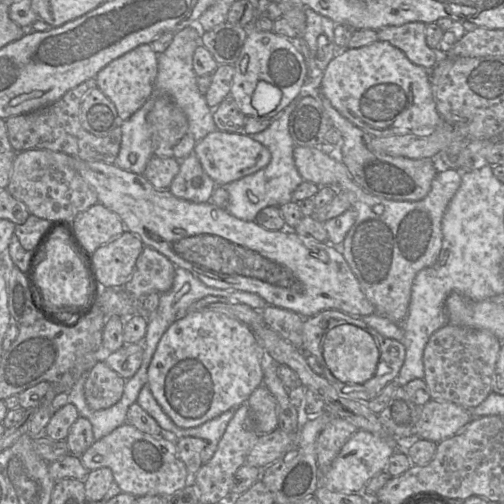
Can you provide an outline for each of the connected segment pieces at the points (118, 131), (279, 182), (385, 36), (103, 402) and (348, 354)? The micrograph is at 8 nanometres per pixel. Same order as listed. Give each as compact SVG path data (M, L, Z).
M96 77L90 78L66 92L57 101L35 111L10 116L6 119L9 141L16 152L32 148L63 152L87 161L115 163L121 148L122 124L105 135L96 135L87 131L80 120L80 107L83 97L97 86Z
M297 97L274 116L265 130L251 135L269 149L271 153L270 162L264 168L252 174L223 185L230 197L227 210L237 218L245 221L256 220L257 214L266 206L276 205L280 207L292 200L293 191L303 181L294 162L293 150L295 143L289 131L290 115L298 100Z
M420 21L381 27L378 40L388 41L401 49L416 65L431 70L440 59L439 48L433 49L426 41L427 24Z
M104 360L89 371L84 384L84 396L91 410L103 410L115 405L122 397L126 380Z
M345 323L333 327L324 335L323 356L336 378L348 384L363 384L375 374L380 353L374 338L367 331Z

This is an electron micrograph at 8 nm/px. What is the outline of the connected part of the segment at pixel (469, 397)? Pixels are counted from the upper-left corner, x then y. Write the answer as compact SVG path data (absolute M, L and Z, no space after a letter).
M446 324L435 331L426 344L423 354L424 380L431 399L452 402L466 409L481 404L492 392L494 370L501 345L502 341L485 329Z

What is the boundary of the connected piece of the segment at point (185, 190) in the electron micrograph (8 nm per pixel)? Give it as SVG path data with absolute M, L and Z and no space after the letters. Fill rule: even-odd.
M194 153L180 161L180 170L169 190L178 198L192 202L209 202L216 182L205 172Z

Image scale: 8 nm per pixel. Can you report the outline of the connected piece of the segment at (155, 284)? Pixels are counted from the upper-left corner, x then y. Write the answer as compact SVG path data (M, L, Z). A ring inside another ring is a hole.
M145 245L124 288L132 296L143 298L151 290L170 290L174 277L175 264L153 246Z

